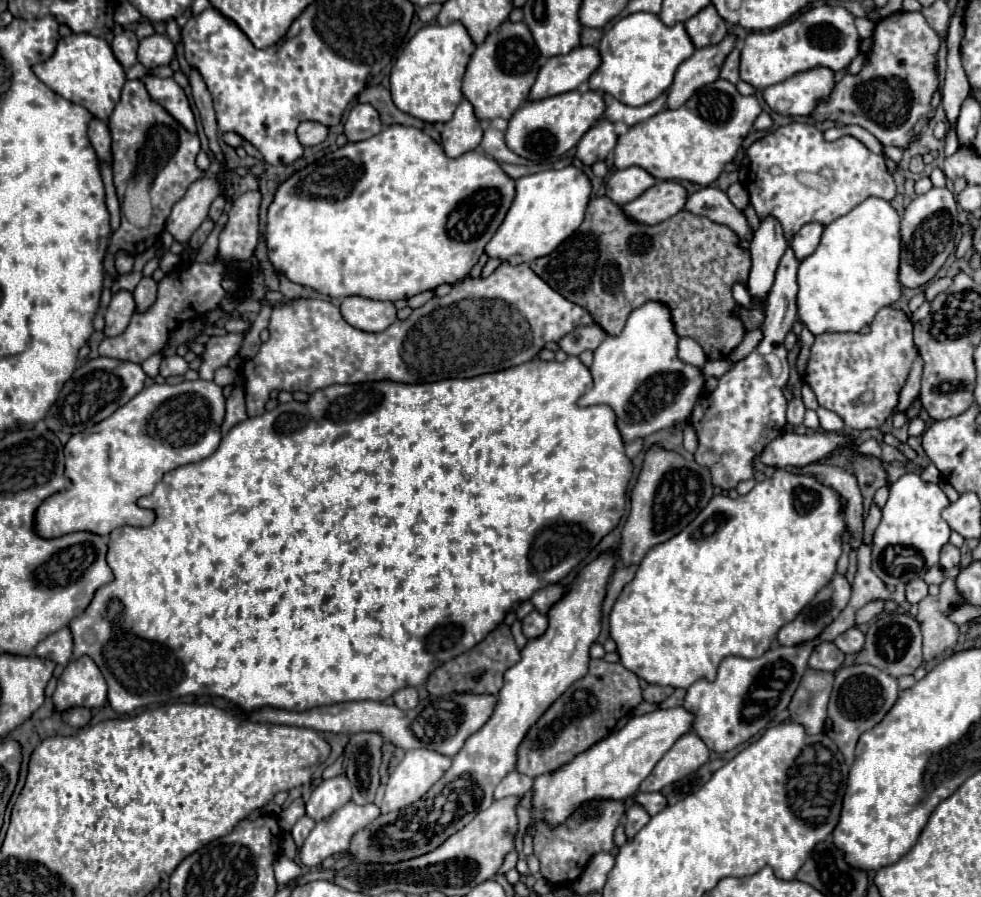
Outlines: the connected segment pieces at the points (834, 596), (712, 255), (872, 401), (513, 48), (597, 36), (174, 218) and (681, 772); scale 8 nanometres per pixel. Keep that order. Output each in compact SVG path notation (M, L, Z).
M835 574L833 580L797 614L797 618L779 630L777 642L781 646L797 646L805 640L813 640L839 616L839 612L849 604L849 598L851 584L847 576Z
M603 196L591 200L581 226L563 244L559 244L555 252L537 258L531 268L561 296L585 308L593 320L611 336L621 334L629 314L637 306L643 306L645 302L661 302L671 312L671 322L677 336L687 336L699 342L709 360L723 360L745 336L743 324L731 316L735 308L731 286L735 282L747 282L751 256L749 250L737 246L737 240L739 236L729 226L711 222L705 216L695 216L685 210L661 224L639 226L629 222L617 204Z
M881 308L867 334L821 334L811 346L803 380L815 392L819 406L839 414L847 428L879 428L895 410L899 392L917 358L913 324L895 308Z
M507 20L495 32L491 32L485 42L475 48L463 78L463 96L475 108L475 116L481 122L495 118L509 120L529 96L539 72L539 58L539 50L525 24L511 24Z
M583 28L581 30L581 42L579 42L579 46L593 46L593 44L599 44L599 40L601 40L601 30Z
M201 178L193 182L187 190L187 194L173 206L165 230L181 244L187 244L191 234L201 226L201 222L207 218L207 210L215 196L219 194L219 182L217 178Z
M683 734L671 750L657 762L653 772L643 780L639 792L659 792L671 782L677 782L697 772L709 760L709 748L697 734Z

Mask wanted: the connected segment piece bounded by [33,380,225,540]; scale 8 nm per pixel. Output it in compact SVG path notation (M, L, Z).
M195 380L181 384L151 384L143 388L133 400L117 408L107 420L99 426L85 432L73 434L65 444L65 478L71 480L71 486L63 492L49 496L35 512L33 530L41 538L61 538L71 532L93 532L107 536L111 530L121 526L143 528L151 526L155 514L145 508L137 508L137 498L153 492L155 484L161 482L165 472L175 470L183 464L199 462L211 456L221 442L221 422L225 416L225 398L221 387L214 381Z

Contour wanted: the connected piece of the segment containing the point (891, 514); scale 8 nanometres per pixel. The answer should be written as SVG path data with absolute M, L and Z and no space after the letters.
M903 474L897 482L891 484L889 500L883 506L881 522L879 522L879 526L875 528L875 534L873 534L873 572L883 582L887 582L887 572L885 572L887 566L883 564L883 554L885 554L887 546L891 546L895 550L895 562L897 564L909 564L913 570L929 570L931 566L939 564L939 550L941 550L943 544L949 542L949 534L951 534L949 524L941 518L941 510L947 508L947 506L949 506L949 500L943 494L943 490L937 484L923 482L917 474Z

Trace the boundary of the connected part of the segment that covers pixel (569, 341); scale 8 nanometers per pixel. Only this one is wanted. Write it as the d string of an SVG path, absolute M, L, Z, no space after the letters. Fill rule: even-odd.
M583 326L561 338L559 346L567 356L579 356L585 350L595 350L603 340L605 332L599 326Z

